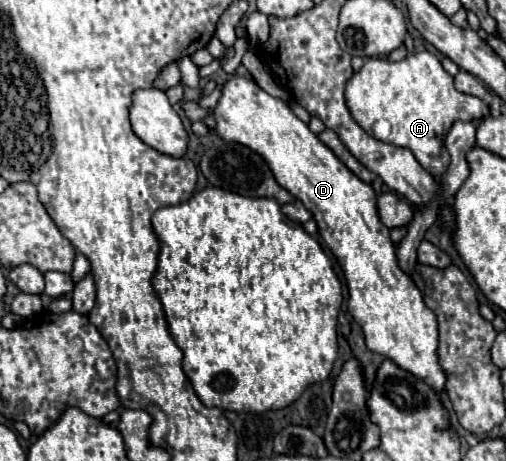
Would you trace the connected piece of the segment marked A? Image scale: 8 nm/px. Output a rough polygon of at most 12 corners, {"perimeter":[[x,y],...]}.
{"perimeter":[[431,52],[367,58],[353,120],[431,172],[455,120],[489,116]]}

